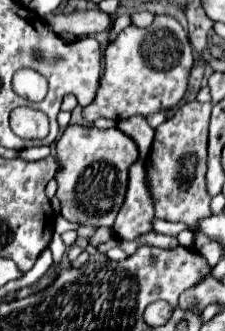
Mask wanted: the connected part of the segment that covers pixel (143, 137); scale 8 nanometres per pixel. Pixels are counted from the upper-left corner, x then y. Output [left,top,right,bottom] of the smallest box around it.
[117,116,153,160]

